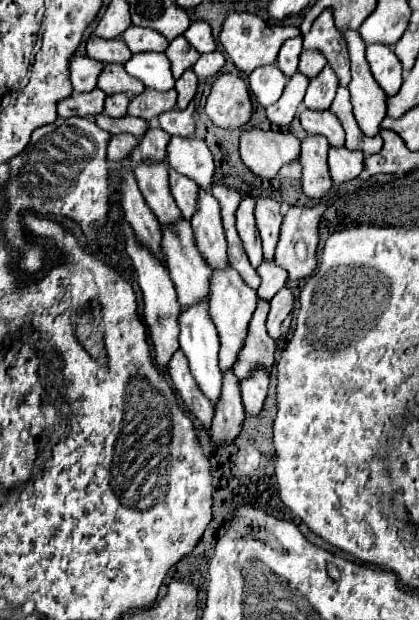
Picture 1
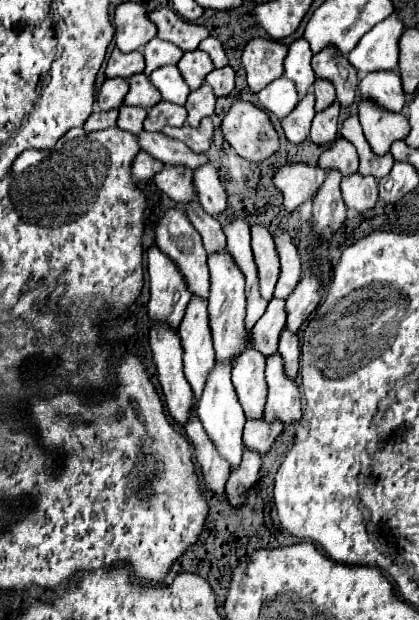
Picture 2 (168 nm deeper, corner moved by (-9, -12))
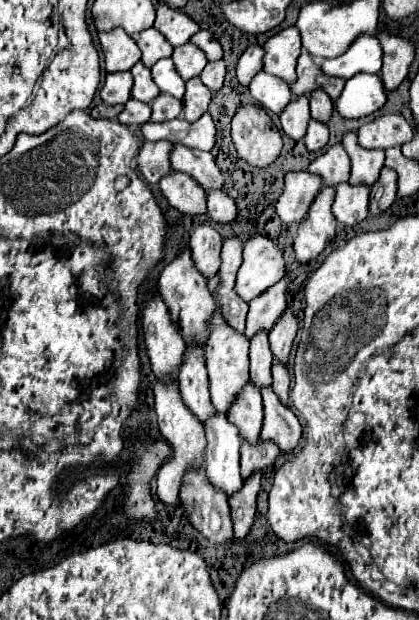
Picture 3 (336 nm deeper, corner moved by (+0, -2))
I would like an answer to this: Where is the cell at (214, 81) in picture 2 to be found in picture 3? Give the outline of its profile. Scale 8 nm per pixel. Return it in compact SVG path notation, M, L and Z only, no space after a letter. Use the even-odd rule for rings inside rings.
M217 60L217 62L207 62L207 66L203 68L201 76L203 84L211 90L211 92L217 92L221 90L223 86L223 78L225 78L225 62L223 60Z

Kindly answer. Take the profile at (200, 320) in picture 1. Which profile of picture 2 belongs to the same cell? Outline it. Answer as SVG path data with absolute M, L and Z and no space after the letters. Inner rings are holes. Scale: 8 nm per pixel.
M216 364L212 368L208 382L206 382L206 388L204 388L204 394L198 400L198 418L200 418L206 434L210 436L214 446L218 448L220 456L230 462L230 468L238 468L240 456L242 456L242 430L244 430L246 418L240 408L240 402L236 400L236 392L234 392L234 386L230 380L230 366L228 364Z

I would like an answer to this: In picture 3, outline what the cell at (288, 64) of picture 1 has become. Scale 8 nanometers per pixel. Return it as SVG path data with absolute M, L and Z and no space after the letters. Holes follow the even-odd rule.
M289 26L281 32L277 32L275 36L271 36L265 42L265 60L263 60L263 68L269 74L279 76L281 80L285 80L287 84L293 84L297 78L295 66L297 66L297 58L301 52L301 38L299 38L299 30L295 26Z

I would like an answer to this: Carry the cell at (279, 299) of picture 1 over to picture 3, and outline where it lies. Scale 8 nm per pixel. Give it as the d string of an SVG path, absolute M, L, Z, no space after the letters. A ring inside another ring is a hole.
M273 362L273 390L279 392L281 400L289 402L289 372L283 362Z

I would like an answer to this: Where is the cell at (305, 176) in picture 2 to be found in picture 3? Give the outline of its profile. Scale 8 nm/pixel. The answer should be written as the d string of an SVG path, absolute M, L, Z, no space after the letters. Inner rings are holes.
M305 170L287 172L283 194L279 196L275 206L281 222L287 226L295 226L297 222L301 222L321 186L323 182L317 174L311 174Z

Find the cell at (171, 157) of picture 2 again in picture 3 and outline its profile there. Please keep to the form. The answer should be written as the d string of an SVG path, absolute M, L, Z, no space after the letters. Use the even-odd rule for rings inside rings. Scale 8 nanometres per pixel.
M173 144L171 148L171 166L179 172L191 174L199 186L207 188L223 188L223 176L209 152L191 150L183 144Z

